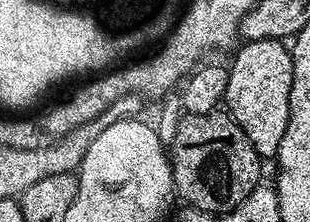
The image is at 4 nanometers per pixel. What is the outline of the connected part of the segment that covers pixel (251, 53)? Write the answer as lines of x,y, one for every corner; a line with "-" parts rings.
272,39
247,41
235,55
234,62
228,65
230,74
225,108
263,159
277,158
280,139
284,139
284,131
288,131
294,55
284,46
282,41

